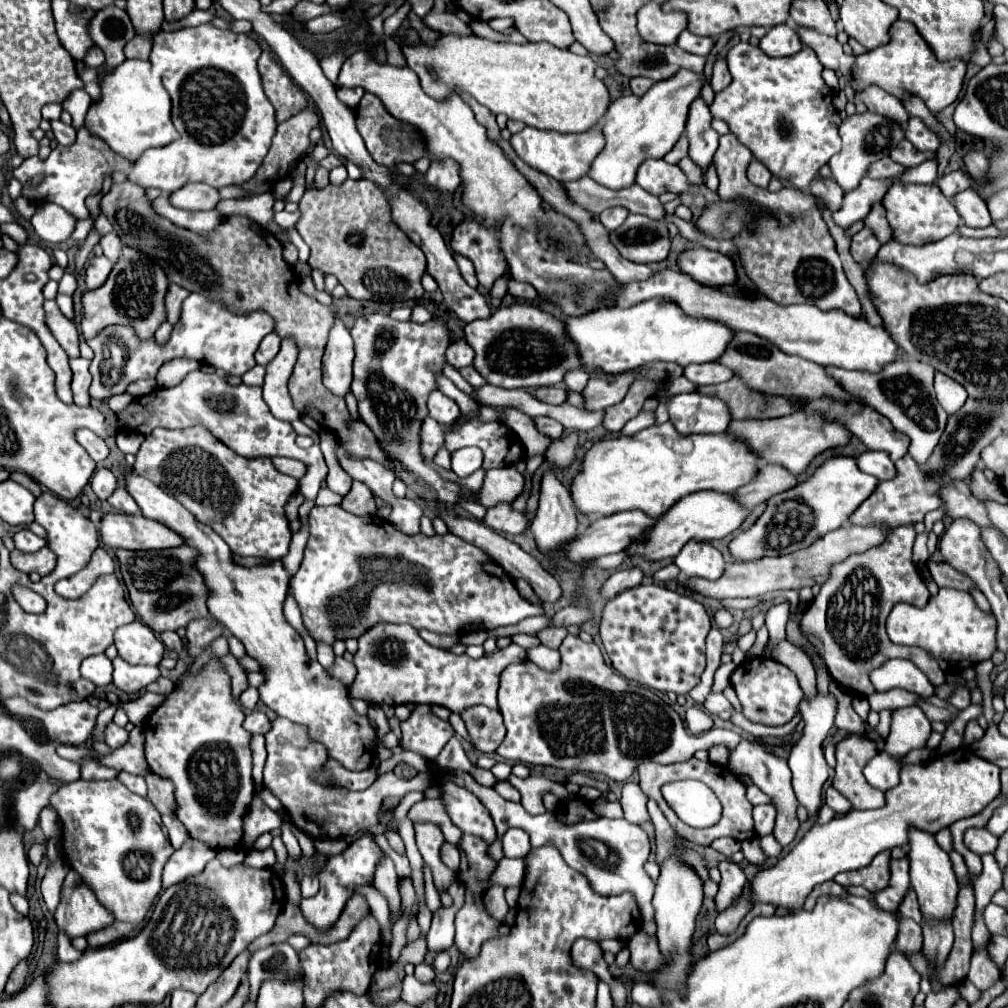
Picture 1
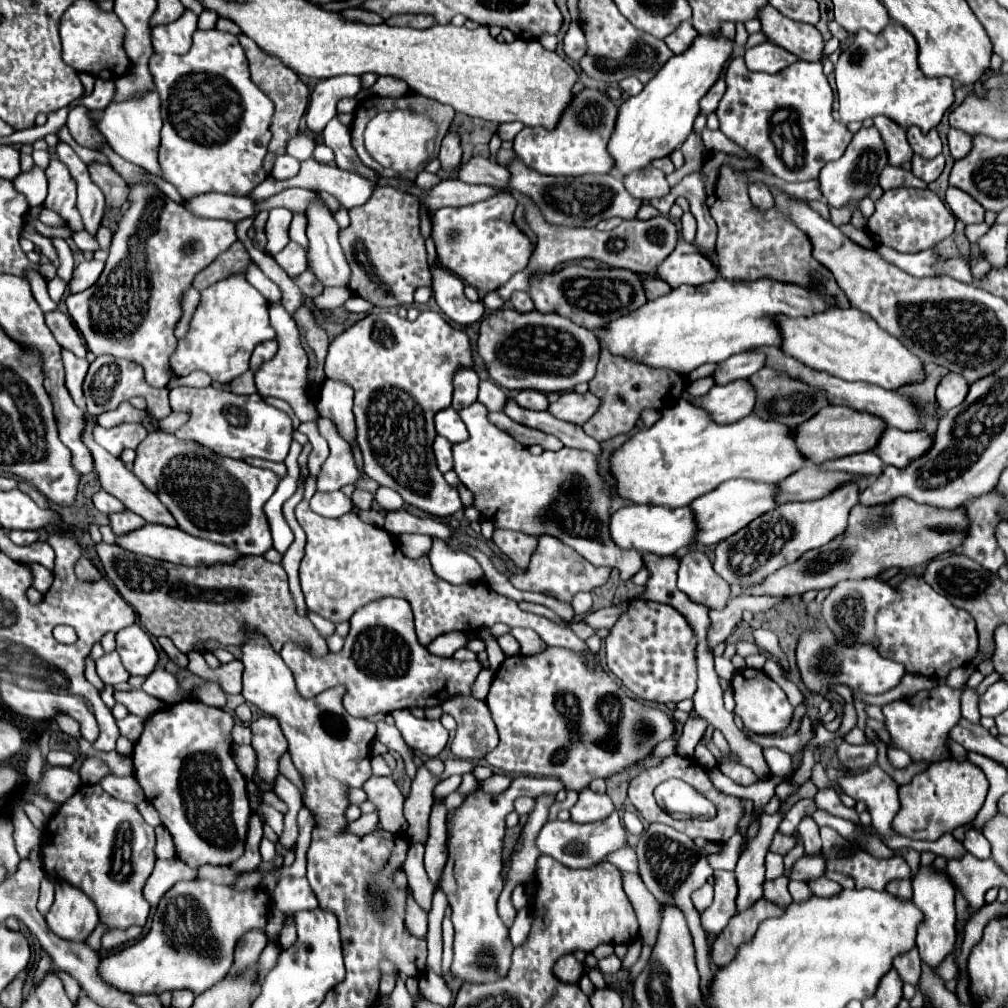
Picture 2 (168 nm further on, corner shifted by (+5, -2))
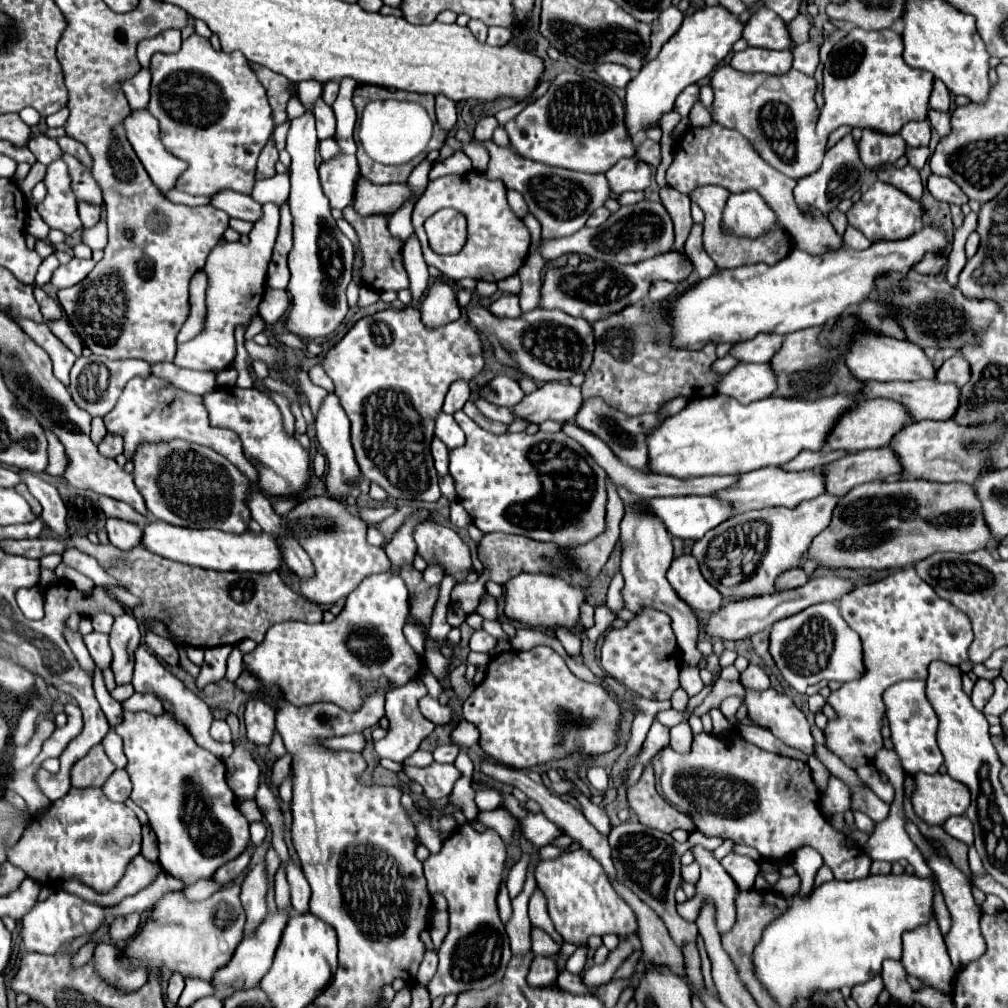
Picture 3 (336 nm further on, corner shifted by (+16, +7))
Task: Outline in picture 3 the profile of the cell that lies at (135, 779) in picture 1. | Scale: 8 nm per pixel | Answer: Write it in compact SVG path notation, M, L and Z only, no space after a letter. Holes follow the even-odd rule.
M116 770L102 786L102 792L112 800L112 802L126 802L130 796L132 784L128 778L126 770Z

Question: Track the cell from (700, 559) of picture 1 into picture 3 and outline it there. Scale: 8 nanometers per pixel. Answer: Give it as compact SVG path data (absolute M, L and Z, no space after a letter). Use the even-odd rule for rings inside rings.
M692 554L674 558L668 570L668 582L672 584L676 594L696 612L716 612L722 604L720 592L716 592L716 588L712 588L712 584L704 580Z

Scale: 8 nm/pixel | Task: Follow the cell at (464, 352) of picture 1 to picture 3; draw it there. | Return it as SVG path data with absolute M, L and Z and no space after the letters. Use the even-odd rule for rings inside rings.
M456 380L456 384L450 386L446 400L444 400L444 412L454 414L456 410L462 410L466 400L470 398L470 384L466 380Z

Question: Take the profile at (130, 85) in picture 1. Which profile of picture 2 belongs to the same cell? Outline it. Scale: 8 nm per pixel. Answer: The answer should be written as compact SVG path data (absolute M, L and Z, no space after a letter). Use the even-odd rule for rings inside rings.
M147 91L143 97L125 101L125 103L111 103L103 113L101 113L101 121L99 121L99 129L105 135L107 143L111 145L111 149L121 155L123 159L143 167L145 171L161 177L161 167L159 167L159 133L161 133L163 121L161 121L161 113L159 113L159 95L157 91Z

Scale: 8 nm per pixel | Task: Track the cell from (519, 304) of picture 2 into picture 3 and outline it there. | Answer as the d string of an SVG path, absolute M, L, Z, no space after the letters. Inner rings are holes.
M512 294L500 296L500 298L490 306L490 310L492 310L496 316L506 316L506 318L518 318L518 316L522 314L520 304L518 304L518 296L512 296Z

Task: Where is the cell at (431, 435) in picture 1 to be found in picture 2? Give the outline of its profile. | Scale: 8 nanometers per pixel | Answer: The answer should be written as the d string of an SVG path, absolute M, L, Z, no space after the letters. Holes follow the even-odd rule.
M445 437L435 439L435 457L437 457L437 465L441 473L447 473L453 469L453 451L451 451L451 443Z

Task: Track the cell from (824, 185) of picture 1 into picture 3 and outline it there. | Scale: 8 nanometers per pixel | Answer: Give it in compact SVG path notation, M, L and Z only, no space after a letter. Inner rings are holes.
M840 210L830 212L830 214L828 214L828 220L832 222L832 226L836 228L838 234L844 234L844 228L846 228L846 224L848 224L848 222L846 222L846 214L842 214Z

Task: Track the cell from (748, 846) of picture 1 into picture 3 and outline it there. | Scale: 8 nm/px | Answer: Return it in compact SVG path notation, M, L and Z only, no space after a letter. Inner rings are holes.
M730 852L720 862L722 862L724 870L732 876L732 880L738 884L740 890L750 890L754 886L754 878L758 874L758 864L750 856Z

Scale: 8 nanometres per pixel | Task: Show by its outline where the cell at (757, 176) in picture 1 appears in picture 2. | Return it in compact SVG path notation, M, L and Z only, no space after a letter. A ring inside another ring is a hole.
M753 183L753 185L749 185L749 197L751 197L751 203L759 211L767 211L767 209L771 209L775 205L773 197L771 197L771 191L765 187L765 183Z

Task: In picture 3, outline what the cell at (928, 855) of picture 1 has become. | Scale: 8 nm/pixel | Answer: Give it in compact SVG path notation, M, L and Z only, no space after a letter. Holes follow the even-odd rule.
M938 920L924 924L924 928L904 932L902 962L906 972L924 980L926 986L932 986L944 994L950 994L954 990L956 970L950 962Z

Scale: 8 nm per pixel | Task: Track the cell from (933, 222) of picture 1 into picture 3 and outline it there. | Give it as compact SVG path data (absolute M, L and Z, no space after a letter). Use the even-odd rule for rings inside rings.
M876 180L868 192L862 194L860 202L856 202L848 212L848 224L858 228L870 242L876 240L900 240L902 236L912 236L916 232L916 224L926 214L926 206L920 200L912 200L910 196L904 196L896 186Z

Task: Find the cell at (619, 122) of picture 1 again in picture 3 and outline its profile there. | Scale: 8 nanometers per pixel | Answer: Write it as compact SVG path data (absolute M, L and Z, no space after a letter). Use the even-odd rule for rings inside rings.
M706 6L704 10L696 10L694 14L686 16L680 30L662 46L660 54L654 60L648 60L638 76L626 86L624 124L628 134L636 136L640 132L648 132L650 128L658 128L662 114L674 110L676 96L686 86L706 78L716 64L726 58L726 54L732 50L732 44L742 36L742 28L744 24L722 6Z

